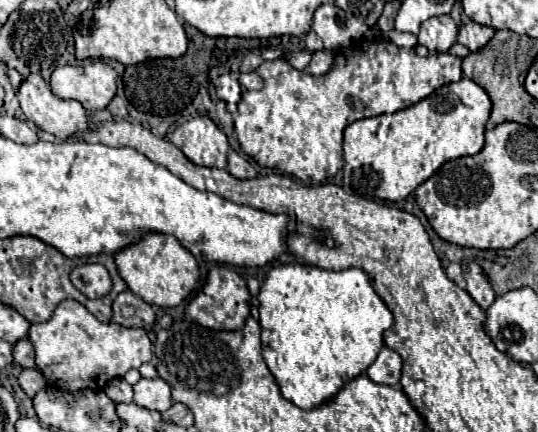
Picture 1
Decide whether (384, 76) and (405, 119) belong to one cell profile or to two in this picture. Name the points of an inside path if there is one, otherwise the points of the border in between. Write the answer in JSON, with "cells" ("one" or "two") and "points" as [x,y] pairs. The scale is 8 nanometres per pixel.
{"cells":"two","points":[[361,119],[399,112],[404,110],[404,108],[417,104],[422,98],[426,98],[435,90]]}

